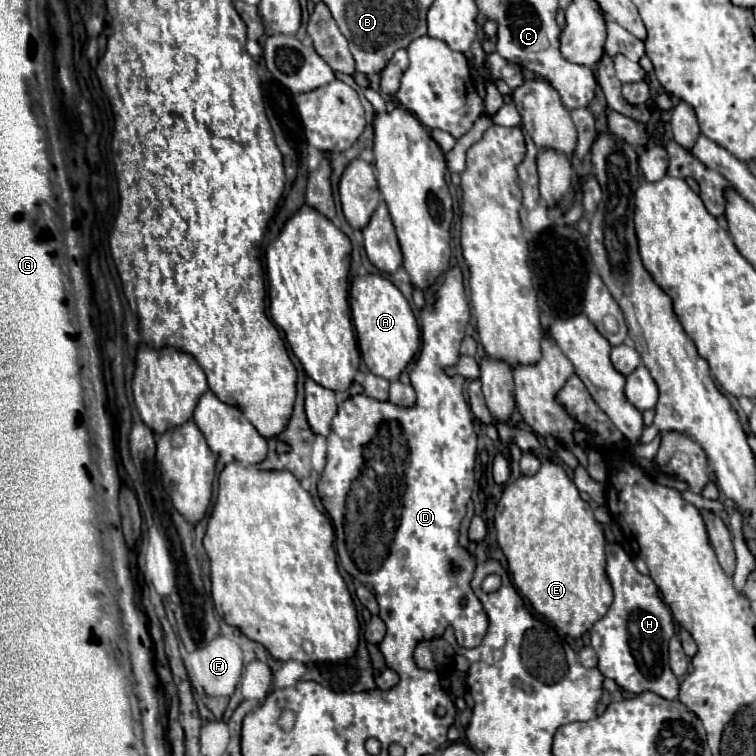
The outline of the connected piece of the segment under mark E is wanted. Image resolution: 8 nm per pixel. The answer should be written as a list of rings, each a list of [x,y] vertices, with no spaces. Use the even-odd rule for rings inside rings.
[[[546,462],[534,476],[520,476],[506,484],[502,498],[496,506],[496,532],[498,544],[508,560],[512,580],[518,592],[532,604],[532,608],[556,624],[564,634],[580,638],[596,620],[600,620],[612,604],[612,586],[606,578],[604,530],[596,522],[592,508],[582,500],[578,488],[560,464]]]

